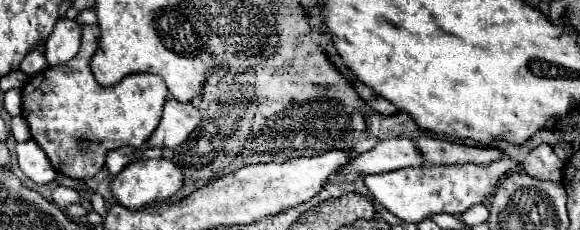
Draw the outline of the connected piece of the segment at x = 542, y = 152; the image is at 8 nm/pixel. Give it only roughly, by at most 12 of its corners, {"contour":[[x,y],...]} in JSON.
{"contour":[[552,146],[534,148],[524,172],[536,180],[562,180],[564,162]]}

